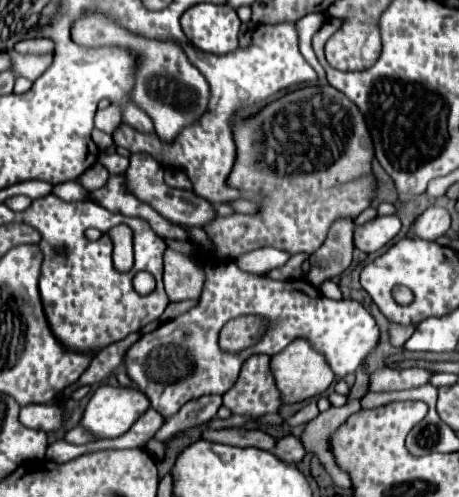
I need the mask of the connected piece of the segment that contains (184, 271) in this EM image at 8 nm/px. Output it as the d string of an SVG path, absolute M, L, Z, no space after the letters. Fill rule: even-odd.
M166 249L164 253L164 287L170 301L198 299L204 289L205 272L194 265L188 255Z

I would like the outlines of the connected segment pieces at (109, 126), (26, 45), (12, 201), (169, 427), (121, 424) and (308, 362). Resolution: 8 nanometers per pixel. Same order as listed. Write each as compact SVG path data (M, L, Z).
M112 103L110 107L97 110L94 117L94 126L104 133L114 133L114 129L120 125L120 105Z
M30 39L30 41L20 41L16 43L18 53L30 53L30 55L44 55L52 53L54 45L50 39Z
M18 195L18 197L10 197L10 199L4 201L4 203L6 203L6 207L10 207L12 211L26 211L26 209L30 207L32 199L28 199L28 197L24 197L24 195Z
M208 395L208 397L200 397L196 401L188 401L188 405L184 405L184 409L180 409L176 415L166 419L166 423L156 433L154 439L166 441L174 433L180 433L184 429L208 423L210 419L216 417L216 411L220 409L220 405L222 405L220 395Z
M100 385L94 395L90 397L84 417L82 417L82 427L88 429L92 435L102 437L102 439L114 439L124 435L146 411L150 409L148 397L136 389L136 387L112 387L112 385Z
M306 339L292 341L284 351L272 357L272 377L276 381L276 387L280 389L280 399L284 403L298 403L314 395L320 395L334 381L334 373L328 367L326 359L318 351L310 349Z

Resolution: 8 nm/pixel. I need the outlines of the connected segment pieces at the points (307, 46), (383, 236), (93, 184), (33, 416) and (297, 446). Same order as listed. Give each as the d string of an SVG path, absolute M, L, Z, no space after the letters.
M310 13L306 17L302 17L296 23L296 33L298 33L298 46L300 53L304 55L304 59L314 67L314 71L318 73L318 79L326 79L322 65L318 63L318 59L312 48L312 37L322 25L324 25L326 16L322 13Z
M396 215L376 217L364 225L354 227L354 245L364 253L374 253L388 245L400 231L400 219Z
M88 169L88 171L84 171L76 181L78 181L86 191L92 193L92 189L100 189L100 185L104 185L104 181L108 181L108 171L106 171L106 169Z
M24 405L20 409L20 423L30 429L40 429L40 431L54 431L62 425L64 421L64 411L58 405Z
M280 437L276 441L276 449L274 449L274 455L280 459L280 461L286 461L286 463L298 463L304 459L306 451L300 443L300 439L296 437Z

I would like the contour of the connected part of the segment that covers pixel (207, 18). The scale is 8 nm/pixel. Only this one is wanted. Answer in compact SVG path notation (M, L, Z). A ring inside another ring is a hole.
M198 3L182 15L182 29L194 47L208 53L228 53L238 47L240 19L228 5Z

